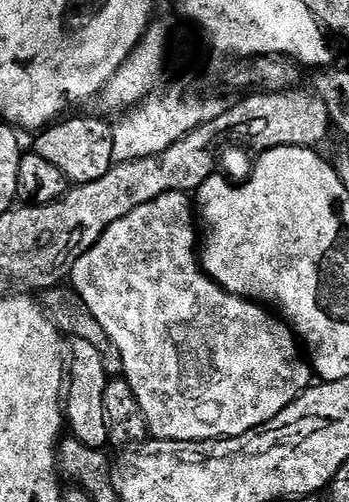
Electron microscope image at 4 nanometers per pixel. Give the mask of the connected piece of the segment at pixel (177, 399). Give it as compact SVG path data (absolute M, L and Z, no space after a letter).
M189 193L161 194L156 196L156 200L148 200L148 204L140 204L136 212L128 212L124 220L116 220L116 224L112 224L112 228L108 228L108 232L104 232L104 236L96 240L92 249L84 252L80 260L76 260L72 286L78 291L84 304L88 304L92 316L100 320L100 328L108 332L112 344L116 344L122 361L122 374L132 392L136 392L136 400L140 400L140 409L144 411L144 420L155 439L164 442L210 442L214 438L235 438L280 416L280 412L284 412L288 404L295 402L312 385L312 367L304 357L293 329L281 317L273 318L270 315L273 313L267 307L251 302L249 298L238 298L232 292L220 288L220 284L213 282L202 271L200 234L196 229L196 206Z

